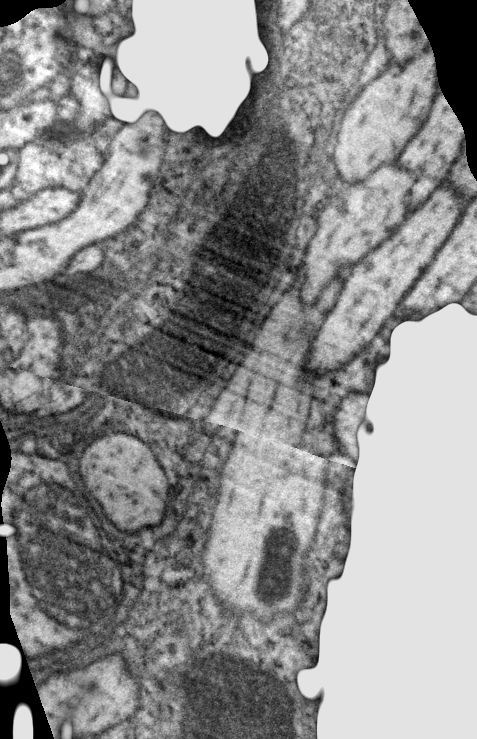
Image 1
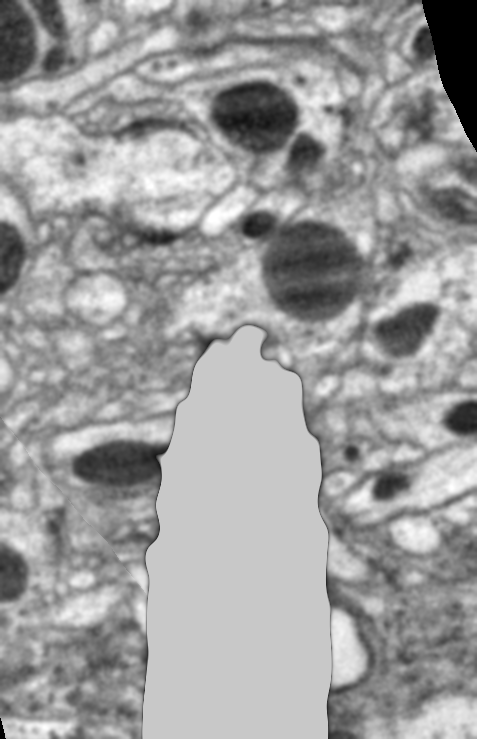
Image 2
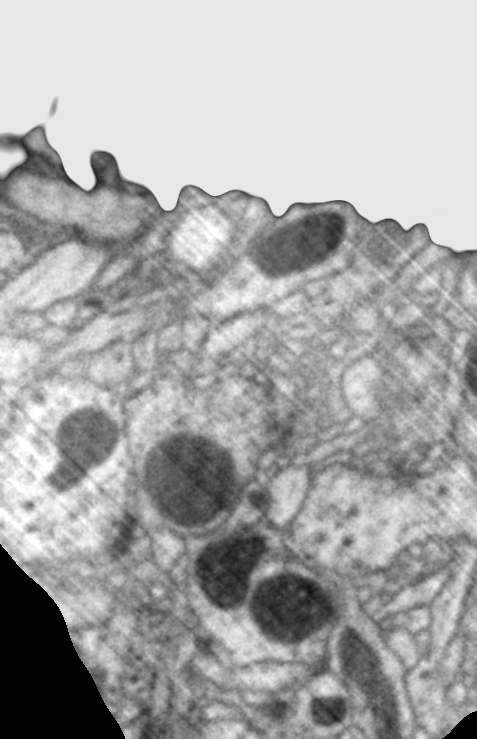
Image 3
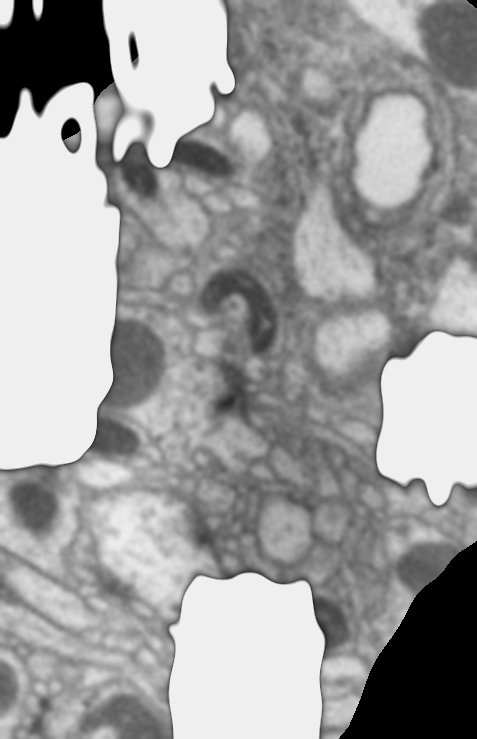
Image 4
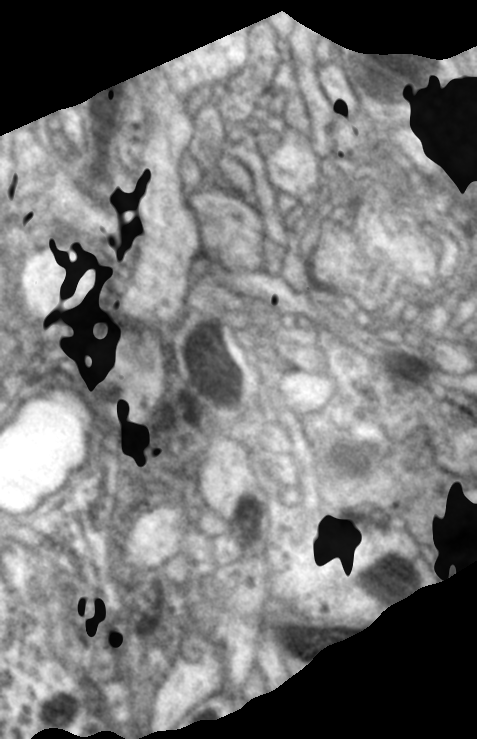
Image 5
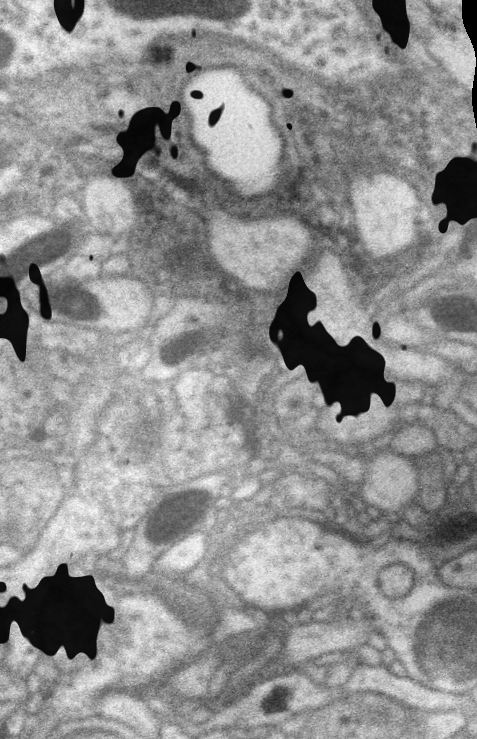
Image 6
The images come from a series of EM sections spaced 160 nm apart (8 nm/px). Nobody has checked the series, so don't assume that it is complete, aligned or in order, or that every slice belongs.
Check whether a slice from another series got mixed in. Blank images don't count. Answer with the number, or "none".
1

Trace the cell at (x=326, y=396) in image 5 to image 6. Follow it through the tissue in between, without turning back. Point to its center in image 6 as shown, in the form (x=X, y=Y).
(x=191, y=389)

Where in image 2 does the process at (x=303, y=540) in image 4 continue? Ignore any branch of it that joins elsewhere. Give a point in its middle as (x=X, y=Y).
(x=99, y=297)

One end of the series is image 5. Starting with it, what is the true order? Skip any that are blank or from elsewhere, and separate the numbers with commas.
5, 6, 4, 2, 3

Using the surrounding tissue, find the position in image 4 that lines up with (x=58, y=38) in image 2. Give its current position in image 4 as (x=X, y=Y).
(x=103, y=709)

